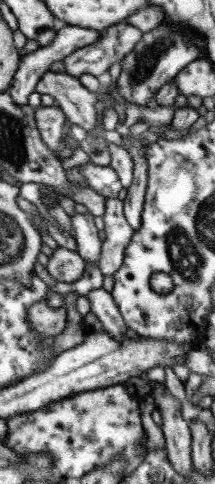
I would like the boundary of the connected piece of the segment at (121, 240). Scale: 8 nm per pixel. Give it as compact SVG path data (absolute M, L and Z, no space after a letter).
M106 199L102 218L104 219L105 240L97 266L105 276L113 275L122 266L125 251L131 242L134 230L126 221L122 200Z

